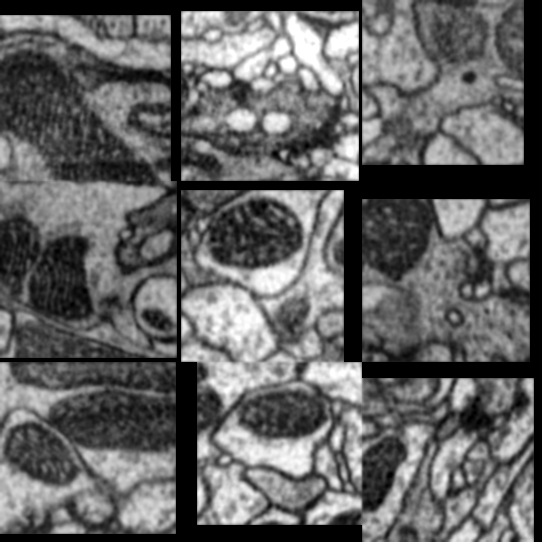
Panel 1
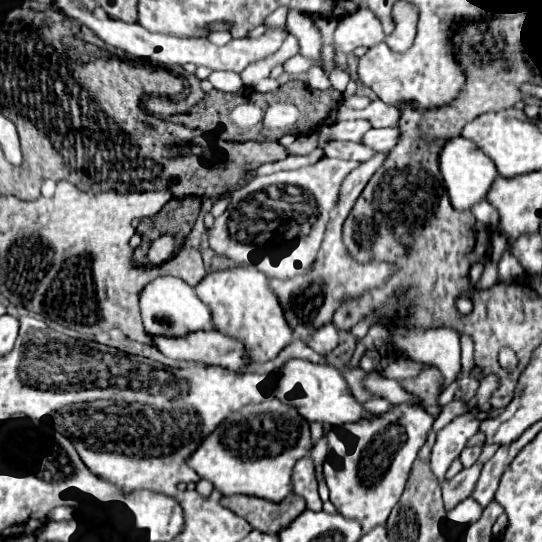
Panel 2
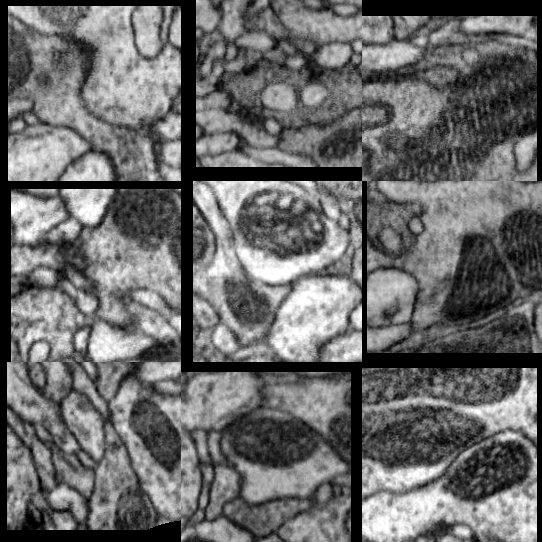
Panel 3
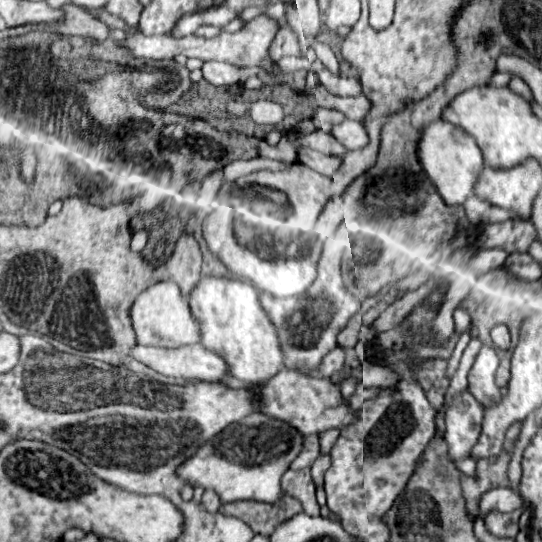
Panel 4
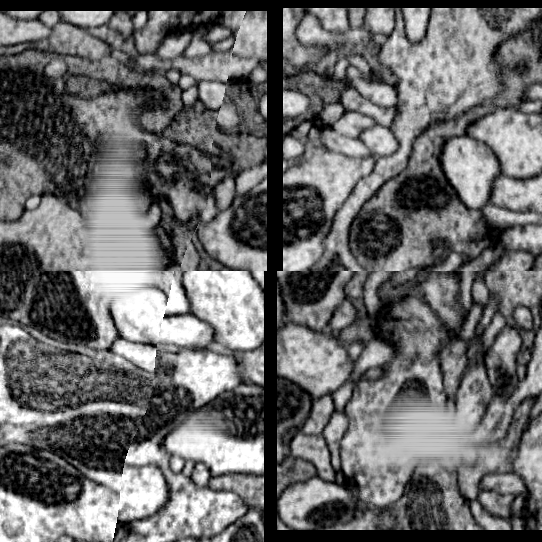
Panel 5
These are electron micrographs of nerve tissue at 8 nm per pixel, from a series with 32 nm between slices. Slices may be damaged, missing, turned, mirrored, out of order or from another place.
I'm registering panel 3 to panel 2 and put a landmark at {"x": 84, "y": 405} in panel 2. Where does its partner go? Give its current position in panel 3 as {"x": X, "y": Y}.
{"x": 448, "y": 416}

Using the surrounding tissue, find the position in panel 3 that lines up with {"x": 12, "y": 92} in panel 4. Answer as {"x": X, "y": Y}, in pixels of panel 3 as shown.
{"x": 519, "y": 96}

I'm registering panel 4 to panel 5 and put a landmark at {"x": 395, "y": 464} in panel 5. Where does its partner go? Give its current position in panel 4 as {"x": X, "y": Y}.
{"x": 382, "y": 477}

